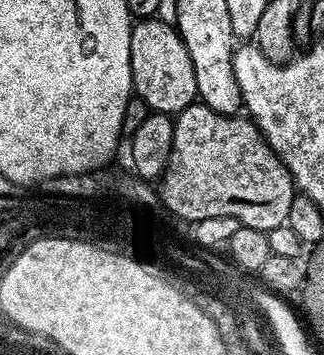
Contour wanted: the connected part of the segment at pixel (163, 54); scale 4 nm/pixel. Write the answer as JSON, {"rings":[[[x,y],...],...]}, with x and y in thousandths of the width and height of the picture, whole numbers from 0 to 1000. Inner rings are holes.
{"rings":[[[481,48],[423,54],[404,82],[404,217],[420,276],[460,299],[463,315],[540,330],[565,307],[577,307],[608,279],[602,239],[602,194],[590,183],[590,149],[577,149],[577,127],[565,127],[559,96],[543,73],[506,65]]]}

